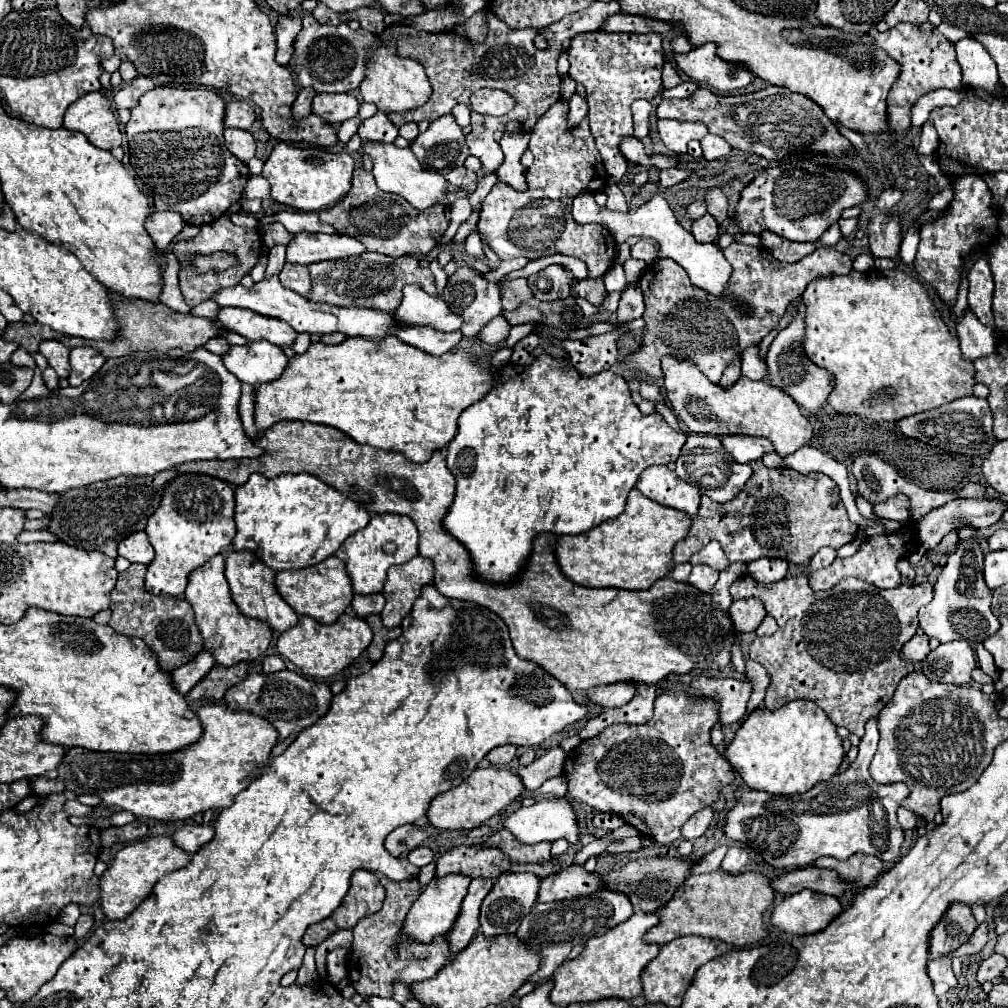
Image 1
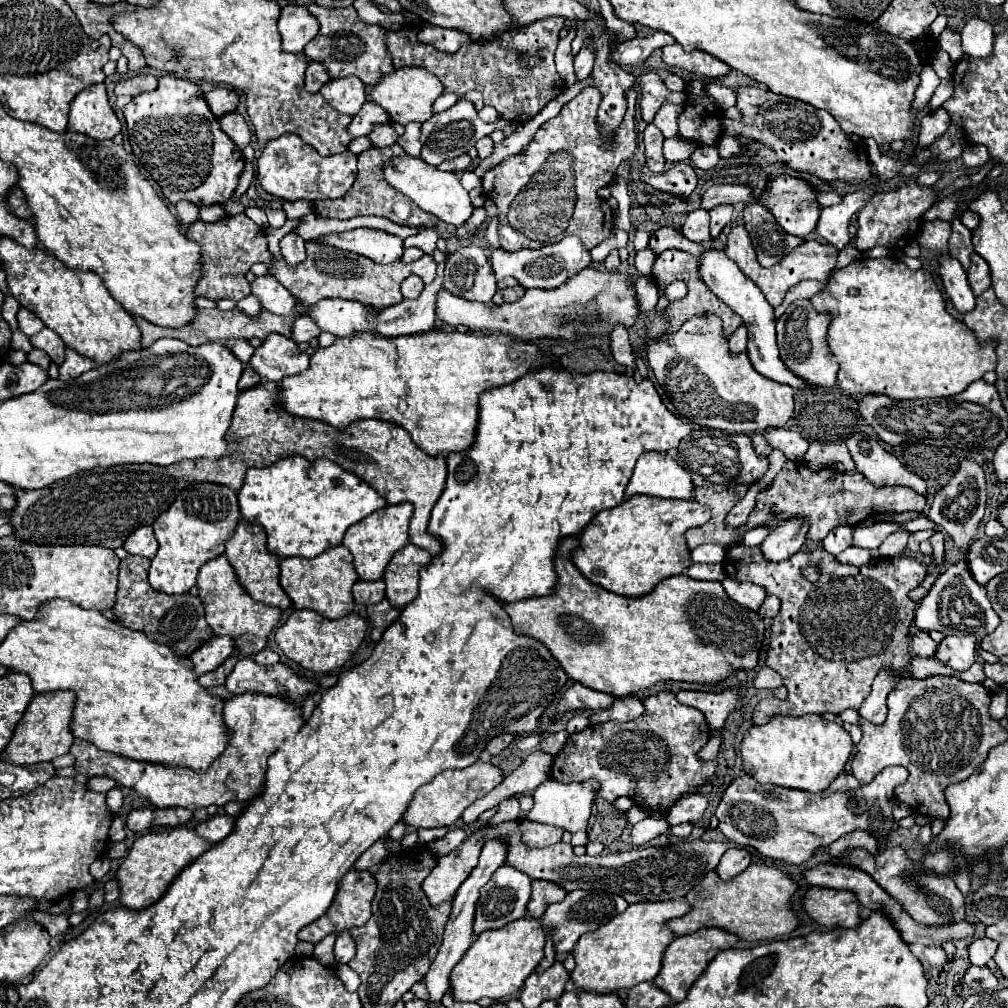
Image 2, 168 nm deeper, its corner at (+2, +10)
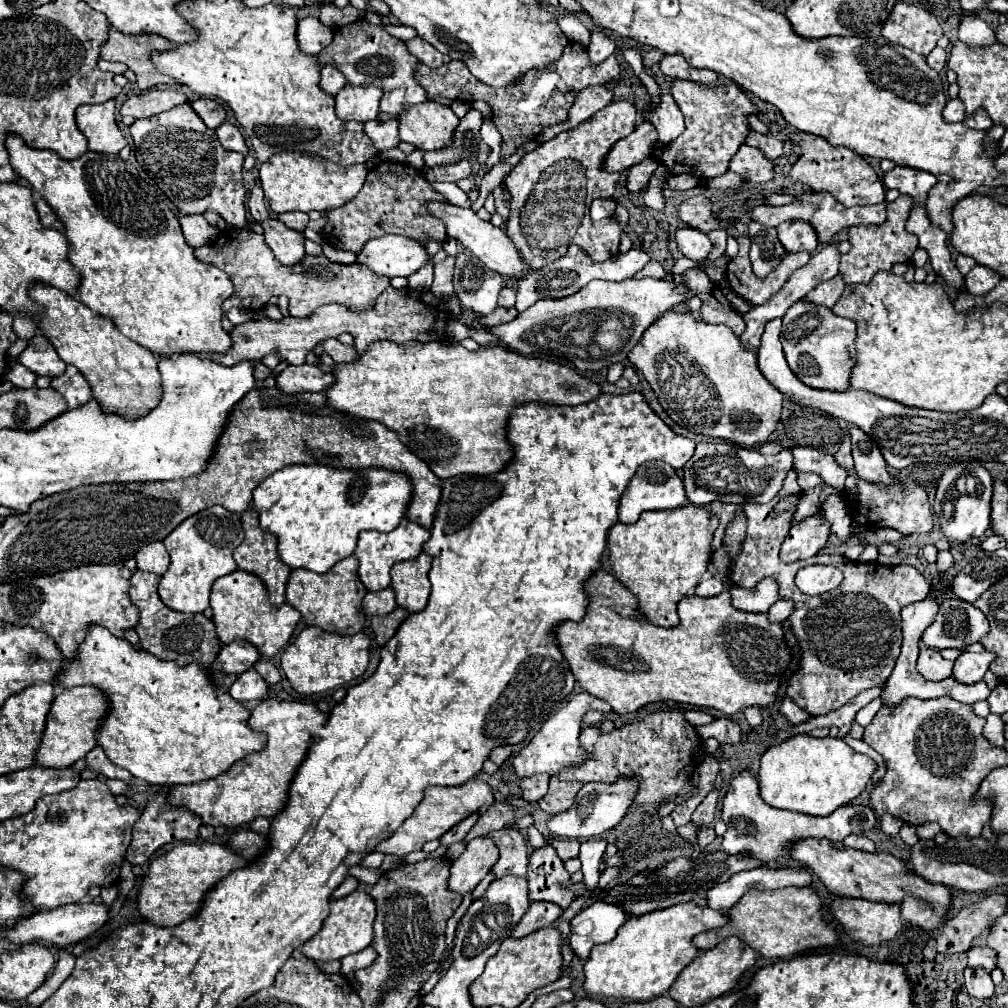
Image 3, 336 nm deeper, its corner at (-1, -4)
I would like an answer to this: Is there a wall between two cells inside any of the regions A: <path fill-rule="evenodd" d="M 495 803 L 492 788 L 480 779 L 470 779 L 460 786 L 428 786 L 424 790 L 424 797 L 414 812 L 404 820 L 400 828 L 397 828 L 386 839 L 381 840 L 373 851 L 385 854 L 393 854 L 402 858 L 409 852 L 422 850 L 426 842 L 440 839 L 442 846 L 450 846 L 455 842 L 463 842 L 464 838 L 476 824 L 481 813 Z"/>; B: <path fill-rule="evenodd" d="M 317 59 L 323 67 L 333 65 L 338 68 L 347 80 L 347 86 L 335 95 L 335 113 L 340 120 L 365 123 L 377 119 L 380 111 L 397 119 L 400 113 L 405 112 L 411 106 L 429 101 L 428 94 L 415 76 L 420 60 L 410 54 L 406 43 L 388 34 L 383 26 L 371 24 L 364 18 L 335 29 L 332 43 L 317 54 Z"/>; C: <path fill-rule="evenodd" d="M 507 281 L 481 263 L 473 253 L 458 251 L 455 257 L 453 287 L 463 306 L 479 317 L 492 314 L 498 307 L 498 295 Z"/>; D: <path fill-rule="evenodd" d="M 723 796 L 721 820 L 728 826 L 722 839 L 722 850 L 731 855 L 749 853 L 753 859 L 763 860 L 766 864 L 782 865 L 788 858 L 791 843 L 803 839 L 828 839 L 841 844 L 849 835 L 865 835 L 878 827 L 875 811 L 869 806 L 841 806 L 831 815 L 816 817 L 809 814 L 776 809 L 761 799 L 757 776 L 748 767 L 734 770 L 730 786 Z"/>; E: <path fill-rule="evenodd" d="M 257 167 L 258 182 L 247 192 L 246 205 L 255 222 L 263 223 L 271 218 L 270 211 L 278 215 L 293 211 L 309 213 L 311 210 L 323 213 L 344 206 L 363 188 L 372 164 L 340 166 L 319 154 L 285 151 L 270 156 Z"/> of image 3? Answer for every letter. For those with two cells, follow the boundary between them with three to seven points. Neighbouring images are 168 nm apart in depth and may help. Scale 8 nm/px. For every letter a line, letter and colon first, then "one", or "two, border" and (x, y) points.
A: two, border (480, 813), (476, 811), (466, 815), (438, 838)
B: two, border (347, 85), (377, 86), (382, 92), (379, 102), (381, 110)
C: one
D: one
E: two, border (258, 181), (264, 196), (269, 211)

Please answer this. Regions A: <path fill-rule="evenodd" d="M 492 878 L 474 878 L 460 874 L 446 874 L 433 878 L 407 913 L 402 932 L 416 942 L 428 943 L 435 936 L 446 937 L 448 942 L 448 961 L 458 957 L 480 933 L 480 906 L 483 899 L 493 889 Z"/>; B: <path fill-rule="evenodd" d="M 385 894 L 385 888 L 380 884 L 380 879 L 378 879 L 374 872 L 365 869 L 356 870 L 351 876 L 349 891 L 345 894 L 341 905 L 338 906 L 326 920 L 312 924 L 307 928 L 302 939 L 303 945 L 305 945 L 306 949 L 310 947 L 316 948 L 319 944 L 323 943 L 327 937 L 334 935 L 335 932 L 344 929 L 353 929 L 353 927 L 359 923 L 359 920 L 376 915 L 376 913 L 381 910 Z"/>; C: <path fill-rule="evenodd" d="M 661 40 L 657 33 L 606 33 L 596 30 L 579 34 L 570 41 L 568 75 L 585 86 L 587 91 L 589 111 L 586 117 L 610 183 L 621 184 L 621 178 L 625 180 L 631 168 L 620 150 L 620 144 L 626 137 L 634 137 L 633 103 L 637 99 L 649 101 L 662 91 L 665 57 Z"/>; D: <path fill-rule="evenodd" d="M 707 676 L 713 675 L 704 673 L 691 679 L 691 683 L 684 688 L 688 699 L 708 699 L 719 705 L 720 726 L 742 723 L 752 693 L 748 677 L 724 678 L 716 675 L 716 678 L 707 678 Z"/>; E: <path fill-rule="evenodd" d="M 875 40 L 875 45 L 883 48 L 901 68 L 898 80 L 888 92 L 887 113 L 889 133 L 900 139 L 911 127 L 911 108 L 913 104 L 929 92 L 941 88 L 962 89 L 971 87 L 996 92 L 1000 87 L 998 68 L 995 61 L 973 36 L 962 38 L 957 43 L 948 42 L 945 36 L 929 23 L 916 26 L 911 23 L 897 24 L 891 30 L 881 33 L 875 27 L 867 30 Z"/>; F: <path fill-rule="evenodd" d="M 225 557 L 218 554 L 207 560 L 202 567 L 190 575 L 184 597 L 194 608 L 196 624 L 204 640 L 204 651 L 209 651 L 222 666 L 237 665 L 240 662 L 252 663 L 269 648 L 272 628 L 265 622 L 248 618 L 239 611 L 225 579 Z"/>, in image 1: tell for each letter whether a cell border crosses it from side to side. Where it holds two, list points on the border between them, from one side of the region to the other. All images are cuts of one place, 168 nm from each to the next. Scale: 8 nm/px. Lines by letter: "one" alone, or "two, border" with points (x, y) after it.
A: two, border (471, 879), (466, 894), (460, 903), (458, 914), (451, 927), (445, 933), (446, 936)
B: one
C: one
D: one
E: two, border (954, 43), (955, 56), (961, 70), (961, 85), (963, 87)
F: one

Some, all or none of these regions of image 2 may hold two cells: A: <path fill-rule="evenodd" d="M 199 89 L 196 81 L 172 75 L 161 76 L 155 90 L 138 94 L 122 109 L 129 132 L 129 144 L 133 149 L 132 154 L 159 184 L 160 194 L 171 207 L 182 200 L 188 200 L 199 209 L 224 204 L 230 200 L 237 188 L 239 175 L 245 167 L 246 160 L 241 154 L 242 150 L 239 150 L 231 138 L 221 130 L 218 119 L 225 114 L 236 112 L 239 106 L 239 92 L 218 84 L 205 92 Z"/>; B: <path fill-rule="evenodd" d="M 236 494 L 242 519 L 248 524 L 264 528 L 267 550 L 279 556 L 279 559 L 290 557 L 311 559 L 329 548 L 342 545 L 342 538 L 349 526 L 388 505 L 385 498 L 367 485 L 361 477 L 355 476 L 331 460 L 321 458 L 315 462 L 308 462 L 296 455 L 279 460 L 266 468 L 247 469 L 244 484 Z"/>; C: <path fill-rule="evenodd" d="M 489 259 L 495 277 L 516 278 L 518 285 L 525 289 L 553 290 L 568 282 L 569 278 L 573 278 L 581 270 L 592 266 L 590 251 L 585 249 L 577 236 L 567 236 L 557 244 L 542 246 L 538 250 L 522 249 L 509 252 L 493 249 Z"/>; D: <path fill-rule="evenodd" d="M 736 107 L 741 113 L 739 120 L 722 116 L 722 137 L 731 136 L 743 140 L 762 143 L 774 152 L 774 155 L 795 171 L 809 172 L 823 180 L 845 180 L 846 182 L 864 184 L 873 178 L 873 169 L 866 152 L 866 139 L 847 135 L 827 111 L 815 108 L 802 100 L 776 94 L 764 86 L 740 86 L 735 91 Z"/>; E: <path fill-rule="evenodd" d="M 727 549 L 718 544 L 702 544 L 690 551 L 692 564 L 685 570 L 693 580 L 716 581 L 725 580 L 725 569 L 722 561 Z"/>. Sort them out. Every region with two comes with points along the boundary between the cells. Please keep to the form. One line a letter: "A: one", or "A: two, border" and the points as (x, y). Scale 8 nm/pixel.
A: two, border (204, 92), (204, 99), (217, 119)
B: one
C: one
D: one
E: two, border (721, 562), (706, 562), (692, 563)

